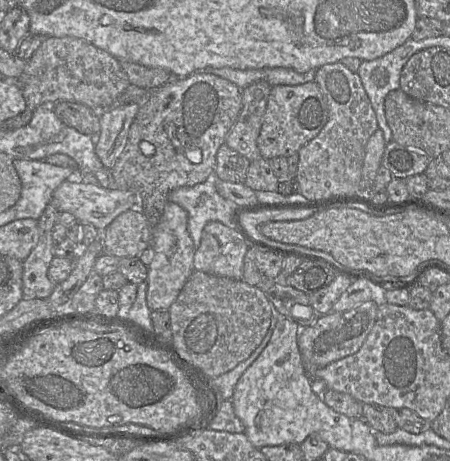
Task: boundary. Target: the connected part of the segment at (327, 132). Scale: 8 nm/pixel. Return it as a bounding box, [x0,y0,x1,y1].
[298,62,379,200]

